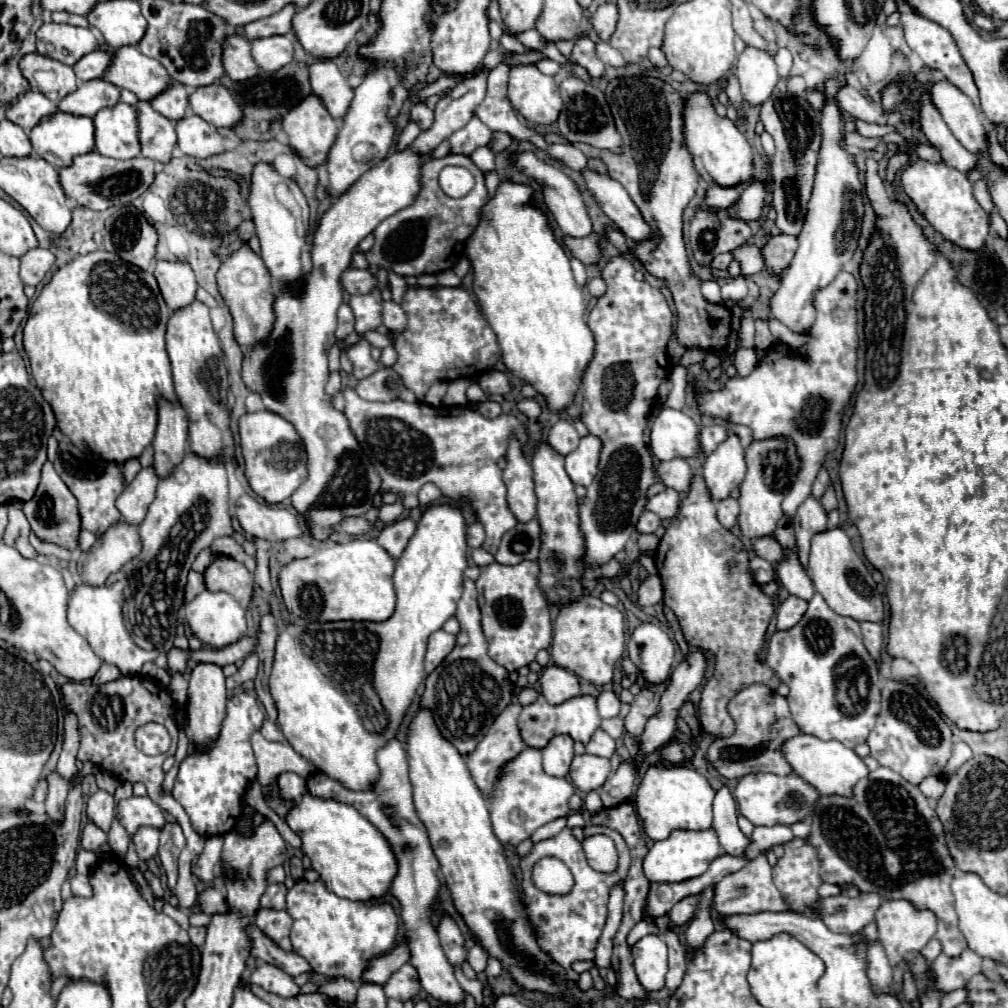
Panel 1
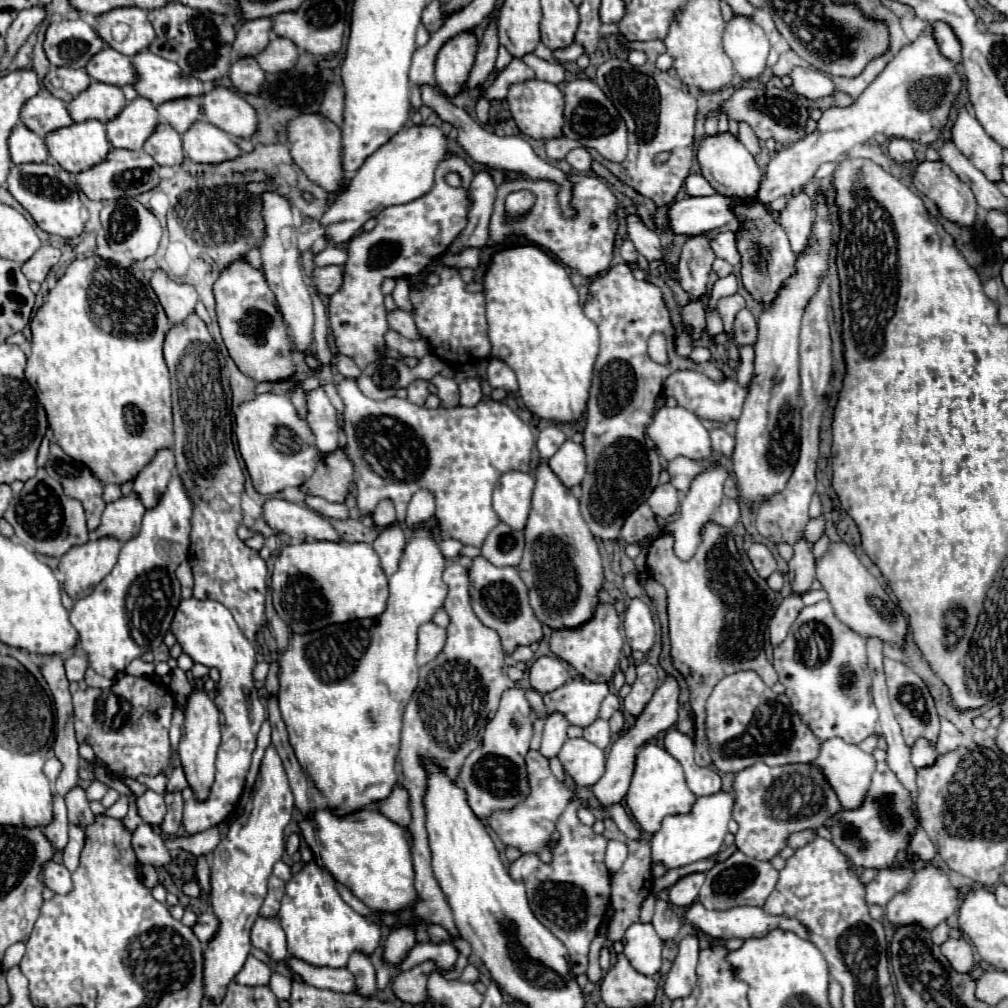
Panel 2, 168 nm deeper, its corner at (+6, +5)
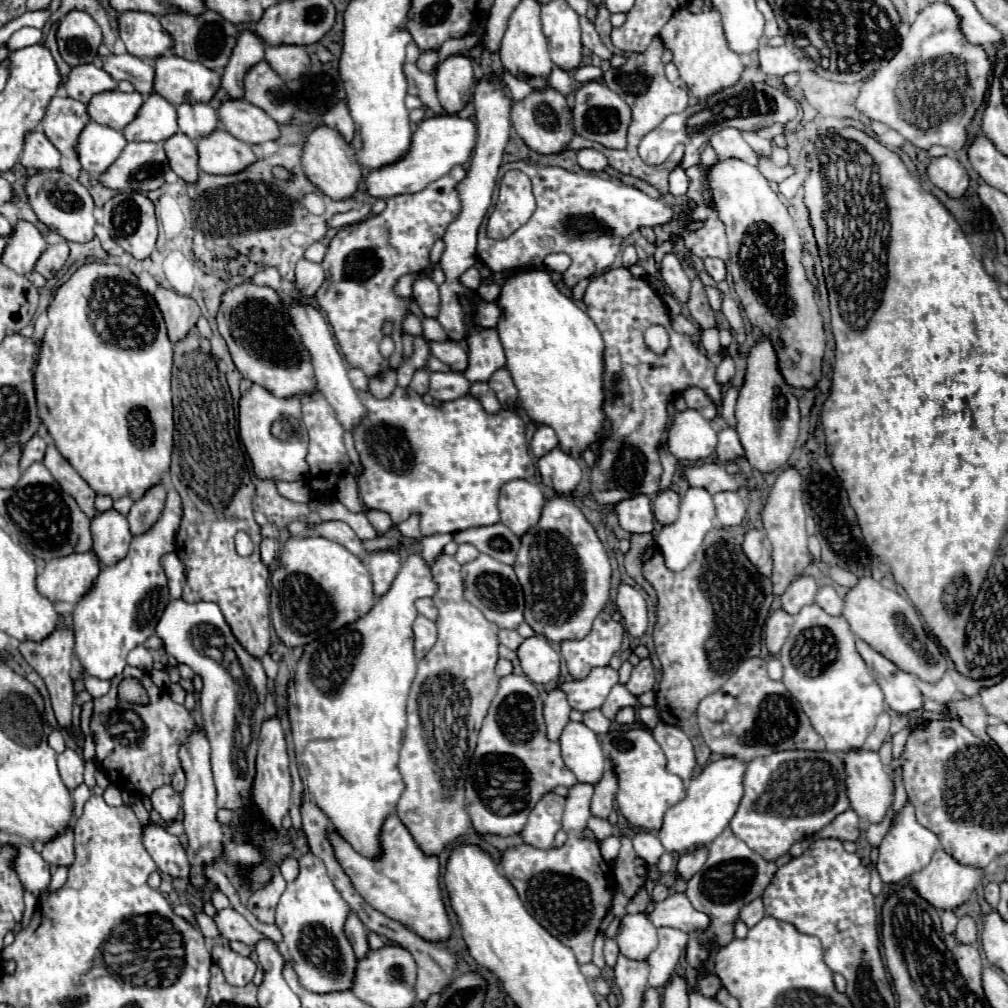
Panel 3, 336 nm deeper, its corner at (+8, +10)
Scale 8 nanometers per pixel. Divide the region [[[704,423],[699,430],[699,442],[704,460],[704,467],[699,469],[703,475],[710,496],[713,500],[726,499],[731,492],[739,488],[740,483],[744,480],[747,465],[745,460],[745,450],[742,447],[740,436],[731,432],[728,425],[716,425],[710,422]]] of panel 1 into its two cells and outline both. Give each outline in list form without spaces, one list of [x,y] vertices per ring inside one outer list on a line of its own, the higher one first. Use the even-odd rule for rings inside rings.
[[[709,422],[704,423],[699,430],[699,442],[702,450],[702,457],[708,456],[712,453],[725,440],[727,436],[728,425],[722,424],[716,425],[714,422],[710,422],[711,425],[707,425]]]
[[[727,430],[727,436],[708,456],[703,457],[703,475],[713,500],[726,499],[744,480],[747,465],[740,436]]]

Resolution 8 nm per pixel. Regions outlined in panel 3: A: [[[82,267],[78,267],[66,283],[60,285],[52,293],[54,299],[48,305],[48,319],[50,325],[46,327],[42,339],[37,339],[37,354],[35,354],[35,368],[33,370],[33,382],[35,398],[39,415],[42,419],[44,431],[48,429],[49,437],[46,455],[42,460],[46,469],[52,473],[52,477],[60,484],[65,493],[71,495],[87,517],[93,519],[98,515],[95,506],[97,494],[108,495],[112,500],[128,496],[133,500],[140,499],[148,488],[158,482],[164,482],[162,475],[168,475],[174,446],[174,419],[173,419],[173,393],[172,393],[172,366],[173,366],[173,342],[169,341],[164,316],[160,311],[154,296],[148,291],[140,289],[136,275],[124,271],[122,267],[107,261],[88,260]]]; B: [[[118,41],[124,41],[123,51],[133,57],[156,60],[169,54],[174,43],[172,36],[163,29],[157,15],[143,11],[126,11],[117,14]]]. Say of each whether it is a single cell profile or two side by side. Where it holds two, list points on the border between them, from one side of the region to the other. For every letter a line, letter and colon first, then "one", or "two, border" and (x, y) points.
A: two, border (50, 441), (72, 467), (96, 494)
B: one

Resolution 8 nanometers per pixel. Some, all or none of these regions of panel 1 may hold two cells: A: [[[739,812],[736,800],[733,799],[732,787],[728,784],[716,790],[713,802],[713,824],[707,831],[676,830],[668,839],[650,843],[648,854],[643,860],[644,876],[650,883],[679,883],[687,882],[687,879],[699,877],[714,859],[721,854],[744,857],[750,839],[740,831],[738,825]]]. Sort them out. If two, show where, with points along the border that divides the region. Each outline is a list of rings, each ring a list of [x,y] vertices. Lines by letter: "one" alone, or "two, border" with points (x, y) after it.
A: two, border (712, 827), (718, 840), (725, 853)

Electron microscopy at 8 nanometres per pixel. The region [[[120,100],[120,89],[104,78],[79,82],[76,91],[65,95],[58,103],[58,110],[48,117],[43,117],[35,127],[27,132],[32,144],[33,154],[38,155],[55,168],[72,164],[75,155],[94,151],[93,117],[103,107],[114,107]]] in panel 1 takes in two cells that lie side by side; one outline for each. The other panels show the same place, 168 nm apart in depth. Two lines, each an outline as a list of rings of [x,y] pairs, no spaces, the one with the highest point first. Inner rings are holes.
[[[104,78],[79,82],[76,91],[65,95],[58,103],[58,110],[72,115],[93,118],[103,107],[114,107],[120,100],[120,89]]]
[[[55,111],[52,115],[43,117],[35,127],[27,132],[27,135],[32,144],[33,154],[46,160],[55,168],[59,168],[72,164],[75,155],[91,153],[95,150],[94,131],[93,118]]]

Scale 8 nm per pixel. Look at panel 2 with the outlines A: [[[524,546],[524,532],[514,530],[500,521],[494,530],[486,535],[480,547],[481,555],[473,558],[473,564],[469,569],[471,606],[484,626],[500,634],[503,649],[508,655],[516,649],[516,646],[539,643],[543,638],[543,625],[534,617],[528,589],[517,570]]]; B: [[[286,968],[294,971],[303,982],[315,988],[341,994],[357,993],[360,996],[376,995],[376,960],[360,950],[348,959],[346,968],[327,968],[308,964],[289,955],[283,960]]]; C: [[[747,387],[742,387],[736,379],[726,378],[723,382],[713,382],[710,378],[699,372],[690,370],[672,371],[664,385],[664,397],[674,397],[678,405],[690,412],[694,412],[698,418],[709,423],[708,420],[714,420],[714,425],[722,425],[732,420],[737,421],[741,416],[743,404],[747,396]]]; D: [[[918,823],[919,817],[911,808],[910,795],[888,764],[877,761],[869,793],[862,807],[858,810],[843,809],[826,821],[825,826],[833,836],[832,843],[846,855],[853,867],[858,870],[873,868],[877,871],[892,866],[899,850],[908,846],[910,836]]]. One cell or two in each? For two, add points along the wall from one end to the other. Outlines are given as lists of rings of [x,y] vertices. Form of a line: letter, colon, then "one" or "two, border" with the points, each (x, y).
A: two, border (480, 555), (496, 566), (516, 567)
B: two, border (346, 968), (354, 975), (357, 992)
C: one
D: one

